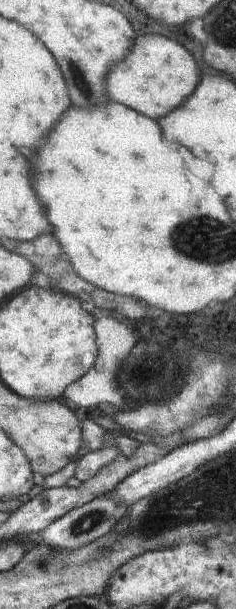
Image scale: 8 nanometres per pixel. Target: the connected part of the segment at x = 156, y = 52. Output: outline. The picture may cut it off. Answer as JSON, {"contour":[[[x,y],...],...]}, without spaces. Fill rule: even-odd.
{"contour":[[[159,34],[139,36],[137,42],[133,42],[129,54],[111,66],[111,72],[107,74],[107,96],[109,100],[131,106],[133,110],[157,121],[157,118],[167,116],[167,112],[171,114],[171,110],[183,104],[183,100],[195,90],[199,82],[199,66],[181,44]]]}

